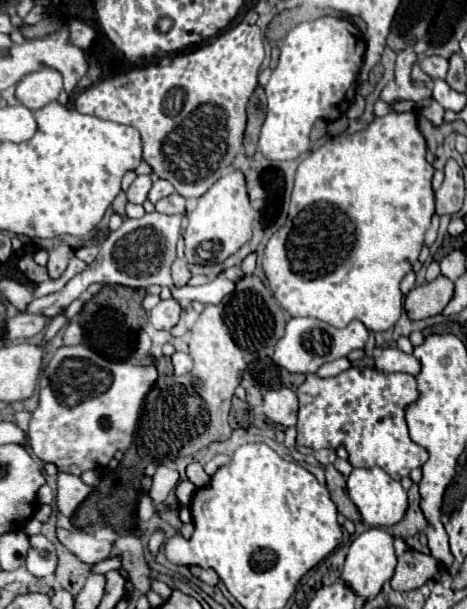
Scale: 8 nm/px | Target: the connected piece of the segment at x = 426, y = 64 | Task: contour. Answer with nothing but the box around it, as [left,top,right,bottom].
[419,55,449,79]

